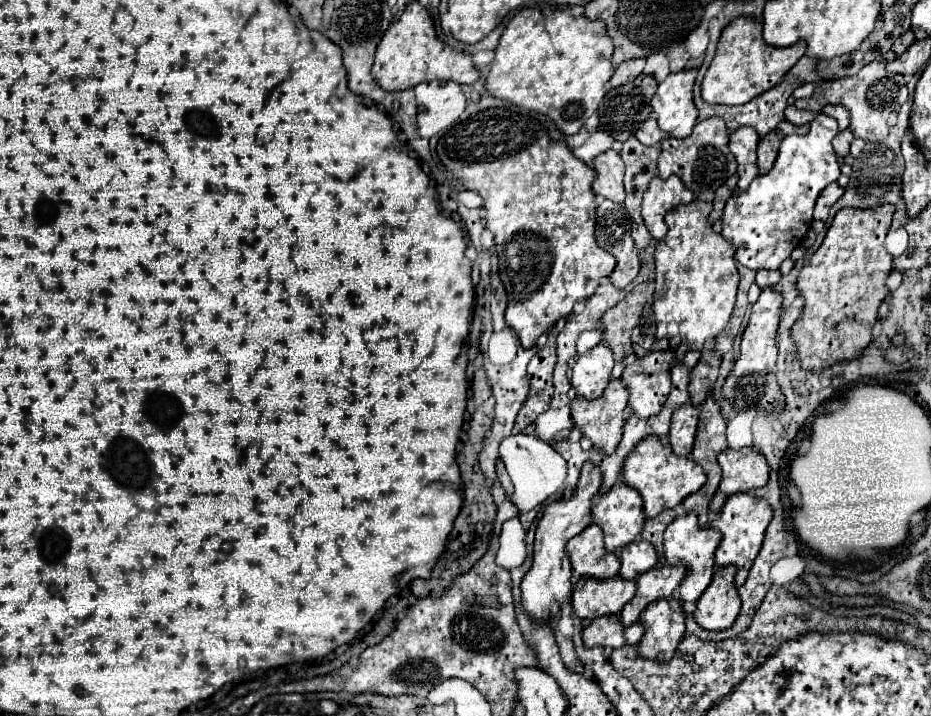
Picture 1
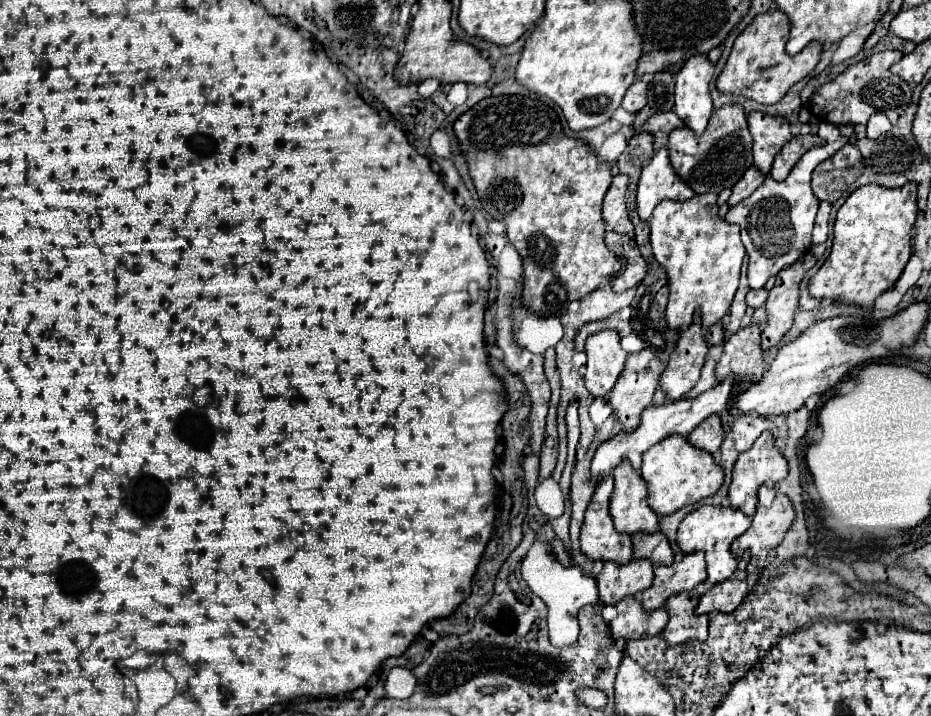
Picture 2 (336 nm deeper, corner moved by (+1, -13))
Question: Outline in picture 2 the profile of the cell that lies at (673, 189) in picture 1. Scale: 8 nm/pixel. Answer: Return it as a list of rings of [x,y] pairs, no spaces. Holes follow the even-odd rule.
[[[660,148],[650,164],[642,170],[642,176],[638,180],[638,216],[642,222],[650,222],[652,210],[662,200],[690,200],[694,196],[692,188],[688,188],[680,176],[674,174],[668,150]]]

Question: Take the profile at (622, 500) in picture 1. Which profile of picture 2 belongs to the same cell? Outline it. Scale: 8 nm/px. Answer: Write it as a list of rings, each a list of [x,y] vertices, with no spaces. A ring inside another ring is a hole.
[[[624,464],[624,468],[616,468],[614,472],[610,516],[620,534],[632,536],[636,532],[658,530],[658,516],[652,512],[652,508],[648,508],[646,502],[644,480],[640,480],[640,474],[632,472],[628,464]]]

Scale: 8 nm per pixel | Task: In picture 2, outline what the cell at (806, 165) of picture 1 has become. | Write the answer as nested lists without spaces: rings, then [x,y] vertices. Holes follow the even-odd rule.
[[[820,122],[818,136],[824,138],[824,144],[810,148],[790,170],[788,178],[784,182],[772,180],[772,176],[766,176],[766,180],[740,204],[732,206],[726,214],[726,222],[738,224],[742,230],[742,244],[748,254],[748,284],[750,288],[764,288],[768,278],[778,276],[780,270],[792,266],[800,256],[804,256],[812,246],[812,226],[816,218],[816,210],[820,200],[814,196],[810,186],[810,176],[814,168],[830,158],[834,152],[838,152],[848,138],[844,138],[838,130],[838,126]]]

